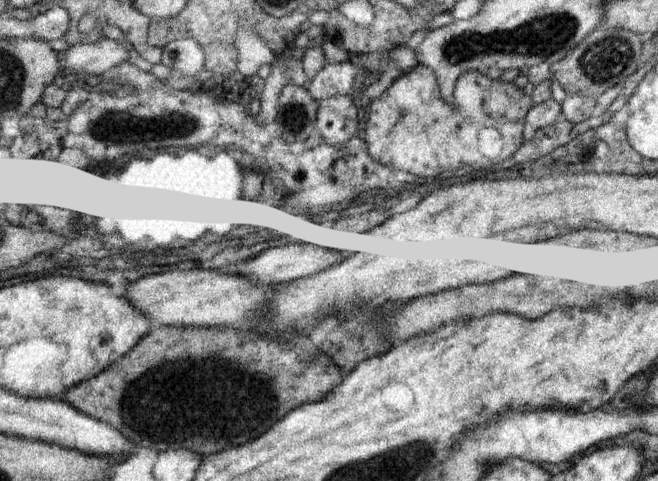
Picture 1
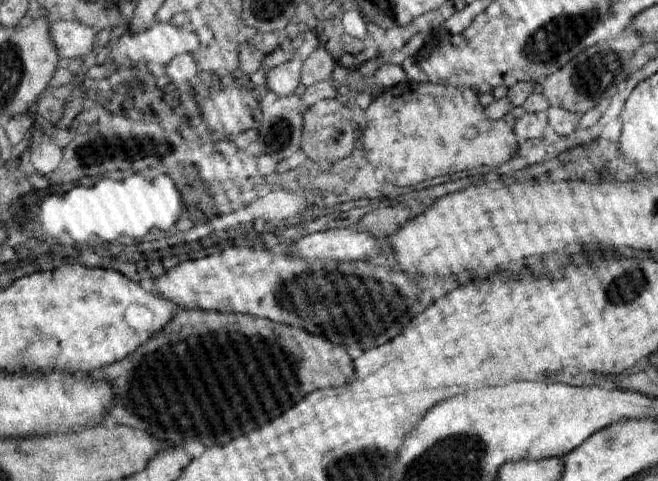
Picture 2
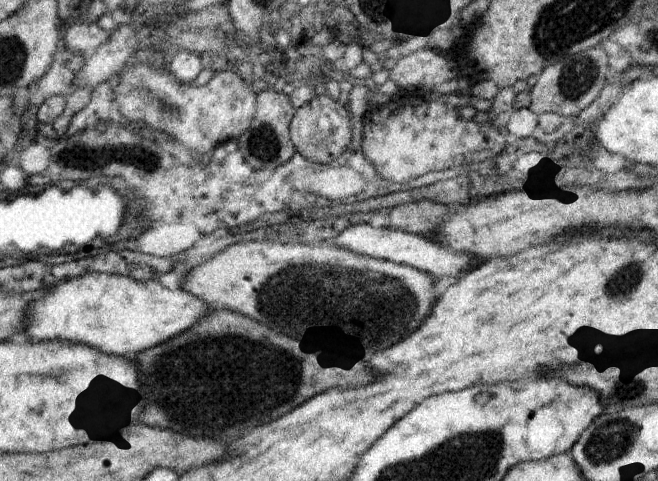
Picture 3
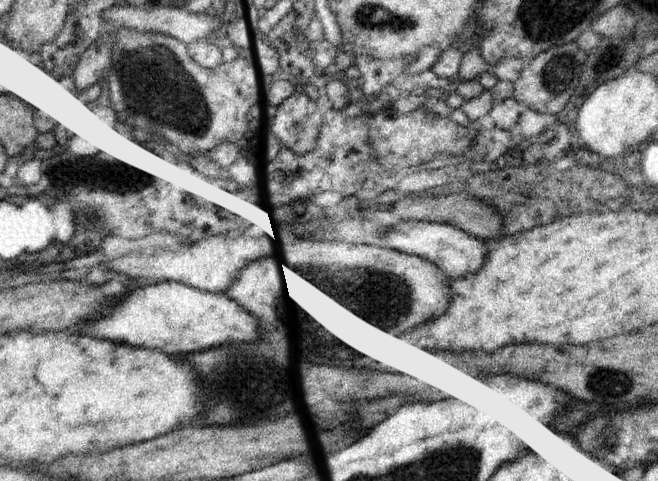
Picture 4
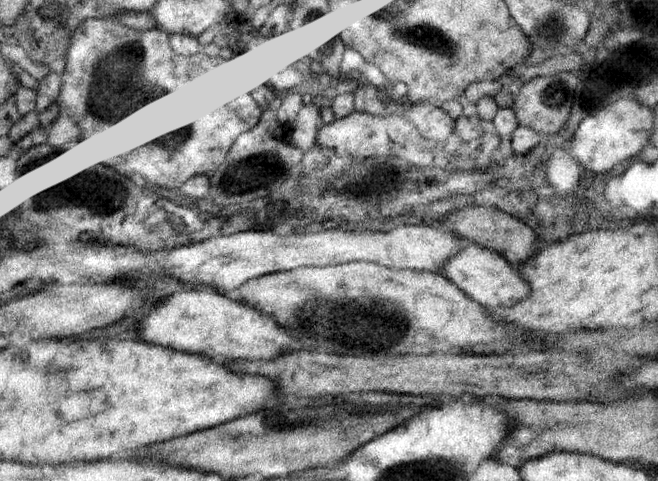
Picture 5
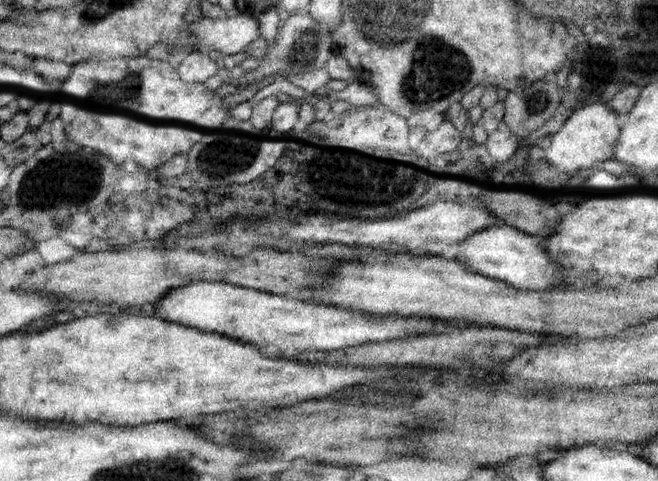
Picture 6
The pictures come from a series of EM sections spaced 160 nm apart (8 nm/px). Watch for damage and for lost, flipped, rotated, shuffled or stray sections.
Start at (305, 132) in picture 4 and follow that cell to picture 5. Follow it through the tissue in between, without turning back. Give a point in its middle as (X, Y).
(304, 132)

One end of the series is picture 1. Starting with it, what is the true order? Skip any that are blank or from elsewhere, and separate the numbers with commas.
1, 2, 3, 4, 5, 6

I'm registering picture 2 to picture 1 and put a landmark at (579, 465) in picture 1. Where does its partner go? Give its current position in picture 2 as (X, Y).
(580, 454)

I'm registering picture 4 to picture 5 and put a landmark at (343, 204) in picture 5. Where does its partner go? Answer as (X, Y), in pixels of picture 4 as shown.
(324, 190)

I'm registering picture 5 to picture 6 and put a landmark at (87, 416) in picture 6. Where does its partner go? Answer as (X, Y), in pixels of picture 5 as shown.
(97, 439)

